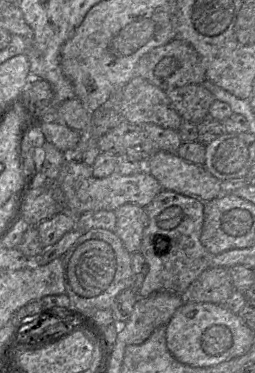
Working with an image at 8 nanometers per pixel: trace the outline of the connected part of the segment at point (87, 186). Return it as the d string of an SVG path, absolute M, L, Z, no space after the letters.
M67 157L61 167L57 184L63 191L67 211L73 216L98 211L115 211L124 204L134 204L142 208L147 207L162 190L159 182L145 169L134 175L122 175L116 170L105 178L95 178L92 166L89 166L77 158Z

